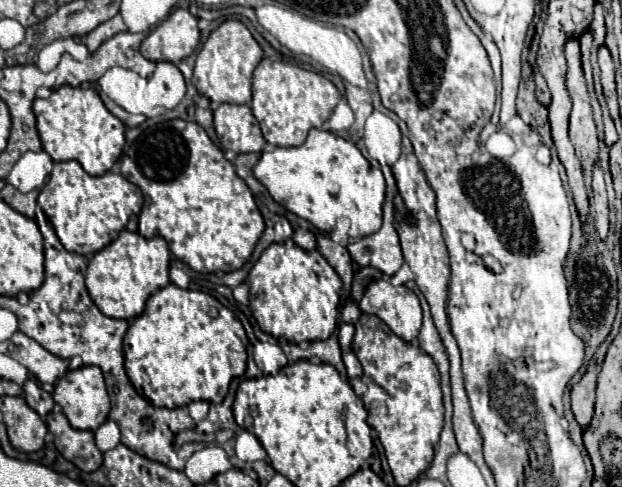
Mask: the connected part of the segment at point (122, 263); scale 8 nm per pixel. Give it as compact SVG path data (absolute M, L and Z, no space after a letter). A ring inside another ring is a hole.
M122 230L120 236L96 252L86 270L86 288L94 300L94 304L110 318L130 320L140 316L148 296L160 288L164 288L168 278L168 262L170 250L164 238L144 238L138 232Z

